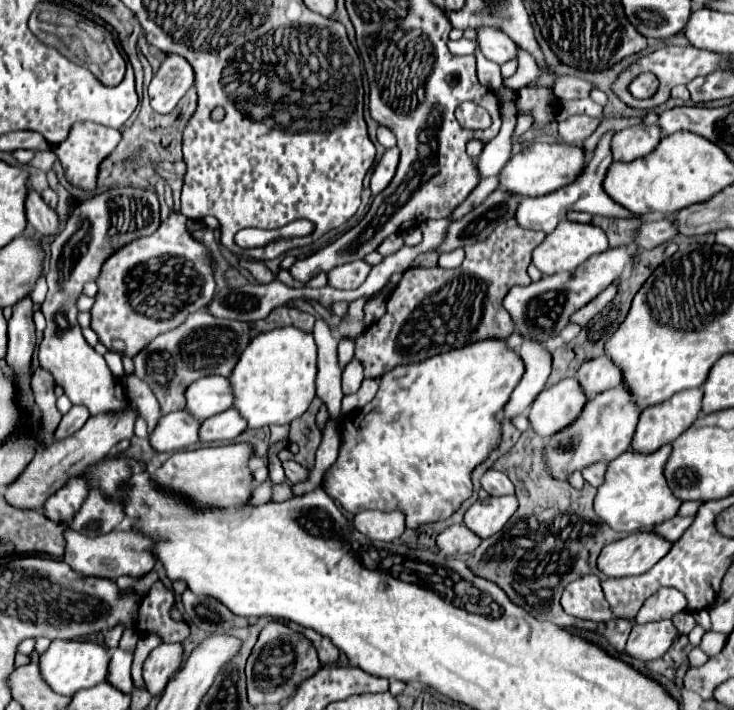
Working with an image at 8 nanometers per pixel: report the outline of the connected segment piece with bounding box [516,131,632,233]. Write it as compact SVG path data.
M608 131L603 135L596 151L592 153L592 159L586 163L582 177L578 177L578 181L574 181L574 185L566 185L566 189L558 189L558 191L542 195L542 197L524 197L524 201L520 201L520 207L516 211L516 221L522 225L522 229L552 233L556 229L556 225L562 219L566 219L568 211L586 211L590 215L606 215L606 217L632 217L632 213L628 213L624 207L614 203L602 189L604 175L612 163L612 149L610 149L612 137L614 137L614 131Z

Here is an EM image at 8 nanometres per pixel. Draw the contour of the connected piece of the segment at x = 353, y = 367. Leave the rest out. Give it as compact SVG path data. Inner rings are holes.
M352 359L352 361L344 367L342 391L358 391L362 379L364 379L364 365L362 365L358 359Z

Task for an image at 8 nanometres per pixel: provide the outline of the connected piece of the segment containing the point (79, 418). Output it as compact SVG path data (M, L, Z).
M74 405L60 421L58 427L58 439L66 439L70 435L74 435L78 429L82 429L82 425L88 421L90 411L84 405Z

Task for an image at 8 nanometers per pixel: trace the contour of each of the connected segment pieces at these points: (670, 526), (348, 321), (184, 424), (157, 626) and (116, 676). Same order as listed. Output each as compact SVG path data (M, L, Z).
M676 515L676 517L672 517L672 521L664 521L664 523L656 525L656 527L654 527L654 533L660 535L662 539L674 543L674 541L678 541L678 539L682 537L682 533L690 527L692 519L694 519L694 517L678 517L678 515Z
M376 291L376 293L372 293L372 295L368 295L368 297L360 297L360 299L356 299L356 301L352 301L350 303L350 311L348 311L348 315L340 321L340 325L338 325L338 333L342 335L342 337L356 337L356 333L360 333L362 329L366 329L364 325L362 325L362 309L364 309L364 305L372 299L372 297L378 297L382 291Z
M186 409L172 411L160 417L158 425L148 435L148 441L156 451L180 451L200 441L198 425L200 421L196 421Z
M154 583L148 595L140 603L140 621L136 625L138 633L158 633L164 641L184 641L190 633L186 623L176 623L170 619L170 607L174 605L174 595L162 585Z
M116 649L108 665L106 681L122 693L132 693L134 689L134 683L130 677L130 665L132 665L132 655L122 649Z

